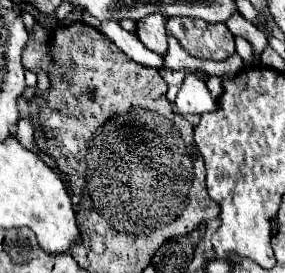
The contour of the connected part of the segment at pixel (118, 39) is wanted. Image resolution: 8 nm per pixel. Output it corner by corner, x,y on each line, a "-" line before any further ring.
106,21
106,23
102,23
100,25
100,33
104,33
104,37
108,37
124,55
128,55
132,61
136,61
140,65
160,67
164,63
162,55
146,49
144,43
132,31
122,29
118,21

